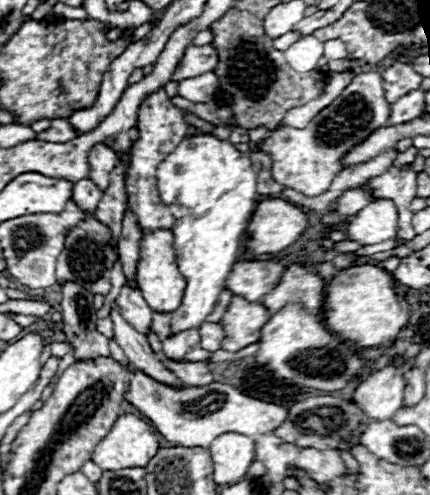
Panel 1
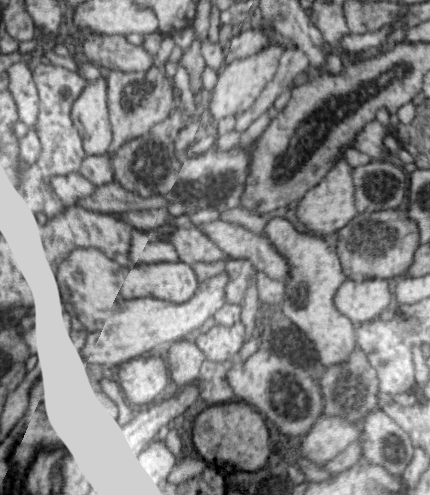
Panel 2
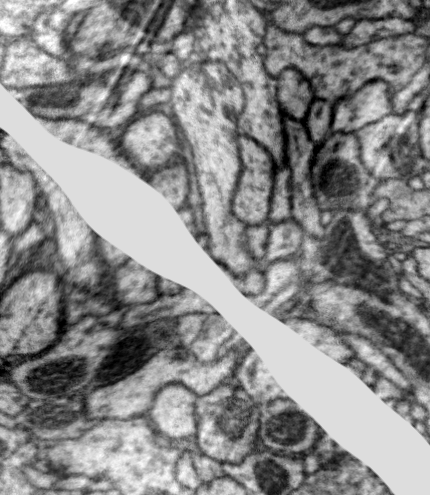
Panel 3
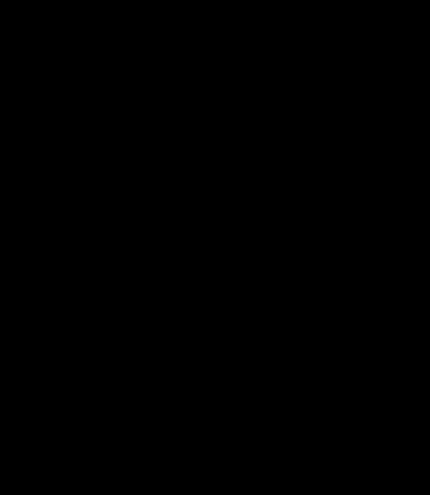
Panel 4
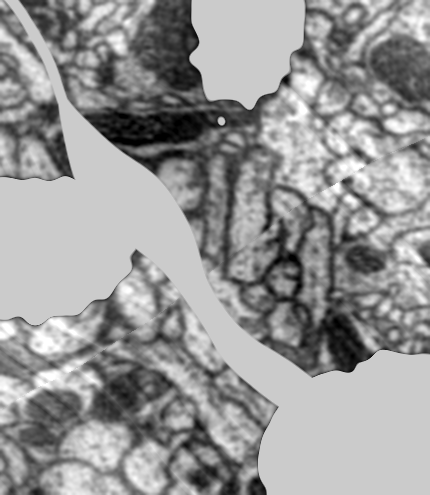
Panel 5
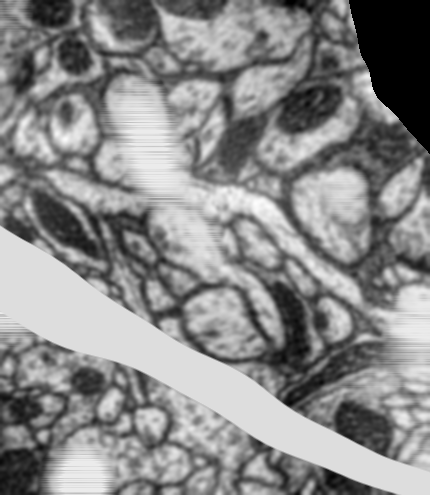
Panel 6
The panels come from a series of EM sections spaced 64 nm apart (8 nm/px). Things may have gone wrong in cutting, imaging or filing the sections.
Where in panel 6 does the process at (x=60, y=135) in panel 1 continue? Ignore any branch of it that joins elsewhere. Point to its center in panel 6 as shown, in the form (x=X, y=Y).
(x=171, y=494)

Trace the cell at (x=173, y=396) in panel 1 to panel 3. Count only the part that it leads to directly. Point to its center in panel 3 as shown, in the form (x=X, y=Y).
(x=125, y=399)

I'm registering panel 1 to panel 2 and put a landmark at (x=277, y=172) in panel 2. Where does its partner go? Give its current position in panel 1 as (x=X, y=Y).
(x=91, y=392)

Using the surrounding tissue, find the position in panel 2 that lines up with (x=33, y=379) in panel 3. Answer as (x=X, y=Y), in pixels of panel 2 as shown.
(x=294, y=421)

